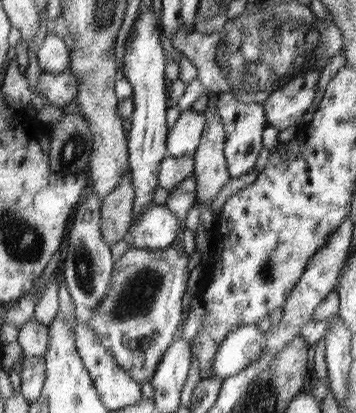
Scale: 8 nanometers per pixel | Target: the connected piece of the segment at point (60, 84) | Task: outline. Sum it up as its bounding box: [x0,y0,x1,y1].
[37,71,77,107]

